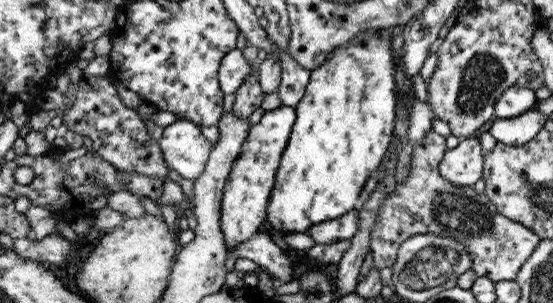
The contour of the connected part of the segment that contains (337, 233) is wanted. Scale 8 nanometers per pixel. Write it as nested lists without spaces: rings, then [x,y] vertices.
[[[357,207],[336,218],[322,221],[310,227],[306,234],[315,244],[333,244],[351,240],[359,229],[359,210]]]

